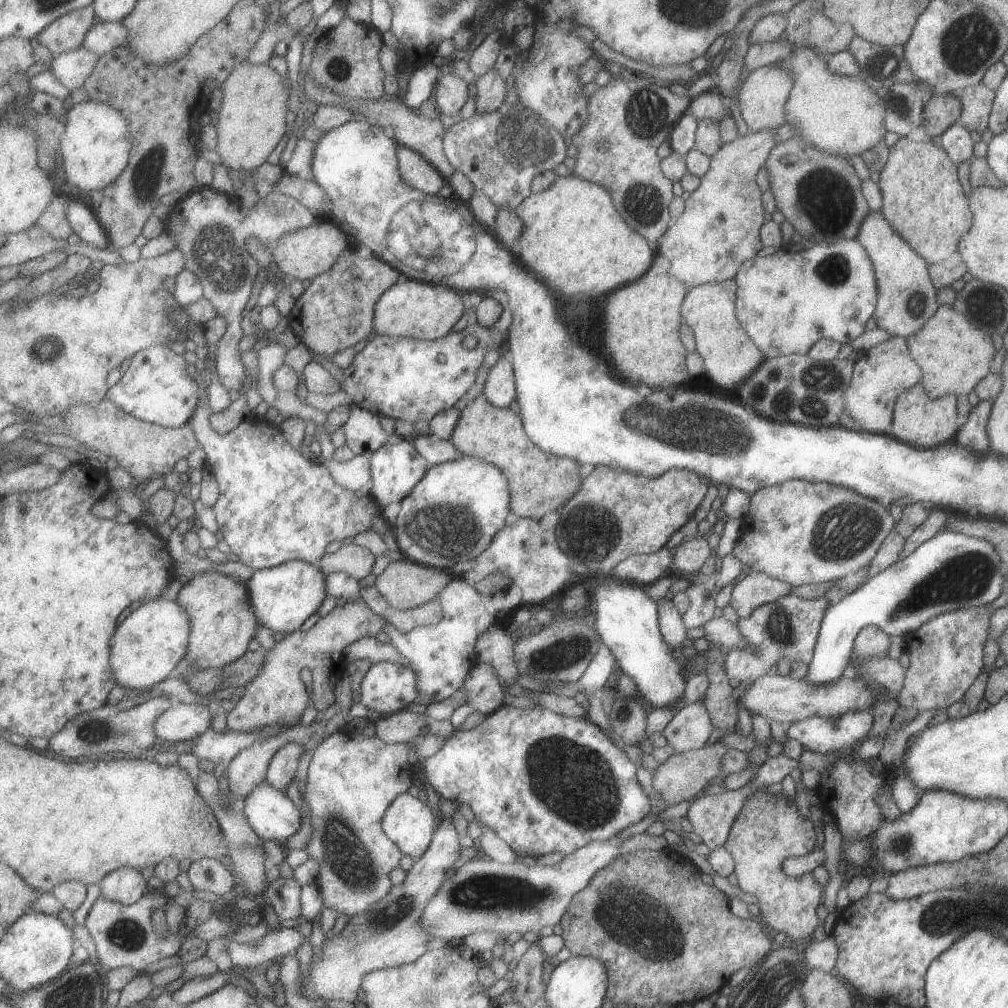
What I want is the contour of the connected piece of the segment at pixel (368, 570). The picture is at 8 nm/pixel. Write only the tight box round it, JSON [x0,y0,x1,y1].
[321,541,376,580]

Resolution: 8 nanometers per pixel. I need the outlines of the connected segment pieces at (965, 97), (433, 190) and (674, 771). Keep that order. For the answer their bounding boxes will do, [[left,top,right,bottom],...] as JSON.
[[955,82,995,133],[399,145,450,196],[651,741,730,806]]

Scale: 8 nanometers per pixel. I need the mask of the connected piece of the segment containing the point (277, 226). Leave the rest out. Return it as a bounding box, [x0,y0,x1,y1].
[165,187,320,394]

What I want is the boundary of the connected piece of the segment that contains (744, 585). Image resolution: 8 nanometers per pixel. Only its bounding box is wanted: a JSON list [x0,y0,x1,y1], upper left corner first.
[729,572,792,619]

